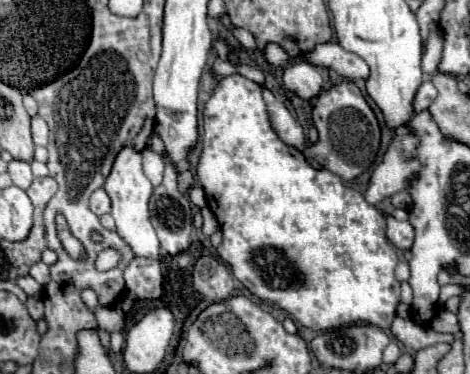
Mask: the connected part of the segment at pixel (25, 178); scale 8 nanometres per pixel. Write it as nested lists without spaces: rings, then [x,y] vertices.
[[[11,161],[7,173],[11,175],[13,185],[17,185],[17,187],[21,187],[21,189],[27,189],[27,187],[31,185],[31,181],[33,181],[31,167],[29,167],[27,163],[21,163],[21,161]]]

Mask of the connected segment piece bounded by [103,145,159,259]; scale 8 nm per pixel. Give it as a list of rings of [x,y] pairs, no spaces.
[[[125,145],[117,153],[115,163],[111,167],[109,177],[105,179],[103,189],[111,197],[111,207],[113,207],[111,215],[117,223],[119,237],[125,239],[131,245],[135,255],[157,259],[159,257],[159,239],[157,239],[155,229],[149,221],[149,199],[151,199],[151,193],[153,193],[153,185],[143,173],[143,157],[141,157],[139,149],[135,149],[133,145]]]

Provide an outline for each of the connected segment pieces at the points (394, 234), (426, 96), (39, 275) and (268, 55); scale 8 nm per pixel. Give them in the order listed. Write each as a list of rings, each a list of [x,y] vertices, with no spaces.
[[[387,217],[387,237],[397,249],[407,251],[413,245],[413,227],[409,221],[397,221],[393,217]]]
[[[425,81],[425,83],[419,87],[417,95],[415,95],[415,111],[421,113],[421,111],[429,109],[429,105],[433,103],[435,97],[437,97],[437,89],[435,89],[435,85],[433,85],[431,81]]]
[[[39,261],[39,263],[35,263],[35,265],[31,267],[29,275],[31,275],[33,279],[37,279],[41,285],[47,285],[47,281],[49,281],[49,267],[47,267],[43,261]]]
[[[267,45],[267,49],[263,51],[265,59],[273,65],[273,67],[283,67],[287,65],[291,59],[287,57],[287,53],[283,53],[283,49],[279,49],[279,45]]]

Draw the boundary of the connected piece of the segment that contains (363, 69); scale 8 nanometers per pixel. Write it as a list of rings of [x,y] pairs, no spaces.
[[[333,41],[317,45],[305,57],[309,63],[333,69],[335,73],[347,79],[367,79],[369,75],[369,67],[359,55],[345,51],[339,43],[333,43]]]

